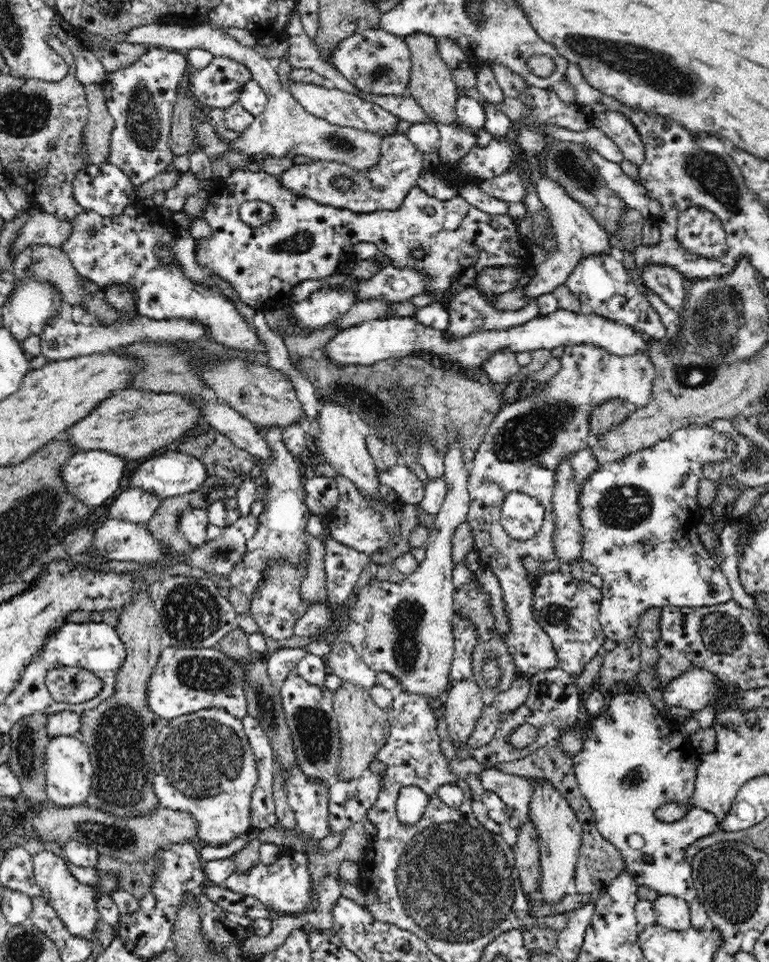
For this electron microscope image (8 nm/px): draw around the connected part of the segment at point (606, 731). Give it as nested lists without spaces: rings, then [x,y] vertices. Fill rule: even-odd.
[[[618,692],[609,697],[612,702],[608,702],[600,715],[596,715],[592,730],[586,734],[582,748],[573,757],[576,781],[595,817],[599,835],[619,852],[627,874],[634,879],[634,883],[656,890],[659,895],[682,897],[682,900],[690,903],[697,898],[697,890],[687,849],[698,840],[712,835],[719,828],[721,820],[713,813],[694,806],[688,808],[685,817],[675,822],[661,822],[655,816],[655,811],[665,803],[688,804],[695,792],[701,754],[694,748],[690,737],[686,738],[680,732],[680,721],[658,712],[645,693]],[[632,834],[639,834],[646,841],[640,850],[632,850],[628,846],[628,838]]]

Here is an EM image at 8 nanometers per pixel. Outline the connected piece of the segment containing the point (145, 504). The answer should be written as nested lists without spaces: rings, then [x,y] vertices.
[[[130,487],[118,494],[109,505],[107,518],[127,520],[134,524],[147,523],[154,516],[160,501],[153,492]]]

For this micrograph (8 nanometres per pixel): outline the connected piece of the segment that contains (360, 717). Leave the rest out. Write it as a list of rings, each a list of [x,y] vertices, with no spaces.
[[[344,682],[334,693],[333,709],[340,735],[338,776],[342,783],[350,783],[369,772],[378,750],[386,744],[390,723],[387,722],[387,711],[374,703],[368,690]]]

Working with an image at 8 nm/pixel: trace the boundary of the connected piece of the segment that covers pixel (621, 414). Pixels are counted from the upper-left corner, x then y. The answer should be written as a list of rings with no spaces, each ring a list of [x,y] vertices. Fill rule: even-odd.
[[[612,399],[594,409],[589,418],[590,431],[596,436],[608,435],[636,410],[635,404]]]

